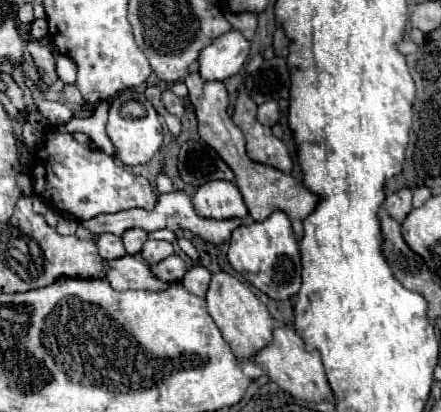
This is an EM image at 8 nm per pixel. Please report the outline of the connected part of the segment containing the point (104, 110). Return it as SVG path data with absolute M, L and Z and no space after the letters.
M100 102L100 106L94 110L94 116L90 116L90 118L72 118L68 124L57 126L55 130L57 132L84 132L94 140L94 144L102 152L106 152L108 156L114 158L116 156L114 146L112 146L108 134L104 132L106 116L108 116L108 102Z

